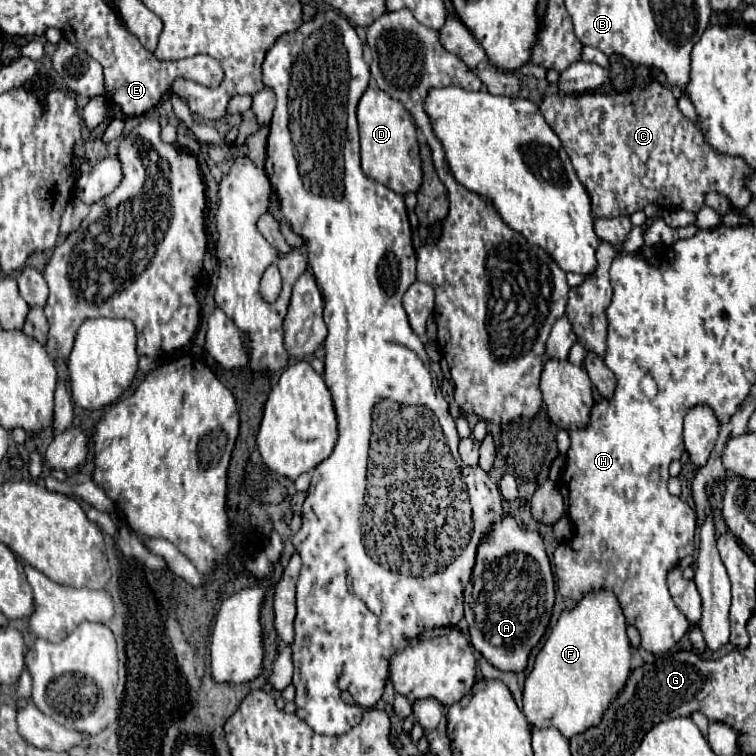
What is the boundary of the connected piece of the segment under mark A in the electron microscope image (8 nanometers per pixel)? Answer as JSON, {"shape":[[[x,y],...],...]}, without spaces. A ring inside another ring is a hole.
{"shape":[[[505,515],[499,521],[495,521],[495,525],[491,525],[491,529],[483,535],[483,541],[479,543],[475,569],[471,573],[471,583],[473,583],[473,589],[469,597],[465,595],[465,619],[469,623],[471,645],[497,669],[513,671],[513,673],[523,671],[531,649],[539,643],[539,639],[543,637],[549,625],[553,599],[555,599],[551,563],[539,533],[521,529],[511,515]]]}

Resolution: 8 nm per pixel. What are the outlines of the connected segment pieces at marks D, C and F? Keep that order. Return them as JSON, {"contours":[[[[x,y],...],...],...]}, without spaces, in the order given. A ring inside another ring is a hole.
{"contours":[[[[367,87],[357,105],[357,121],[359,121],[359,135],[361,135],[363,173],[387,185],[399,195],[417,191],[423,181],[423,173],[421,173],[417,131],[415,131],[409,111],[399,101],[383,93],[381,89]]],[[[637,67],[635,73],[637,73],[637,83],[635,83],[635,87],[633,87],[631,93],[615,93],[615,95],[605,95],[605,93],[561,95],[561,93],[557,93],[557,95],[547,95],[547,97],[543,99],[543,103],[539,105],[539,109],[541,109],[543,117],[545,117],[545,121],[549,123],[549,127],[551,127],[551,129],[557,133],[557,137],[561,139],[561,143],[563,143],[563,147],[565,147],[565,151],[567,151],[567,155],[569,155],[573,167],[575,167],[575,173],[577,173],[579,181],[583,181],[583,187],[587,189],[587,193],[589,193],[589,197],[591,197],[593,217],[597,219],[597,217],[611,217],[611,215],[613,215],[613,217],[617,217],[617,215],[633,215],[635,211],[643,211],[643,207],[649,205],[649,203],[657,203],[657,205],[663,207],[663,209],[685,209],[685,211],[691,211],[691,213],[699,213],[699,209],[703,207],[703,197],[705,197],[705,193],[709,193],[709,191],[719,191],[719,193],[727,195],[729,203],[731,203],[733,207],[737,207],[737,209],[747,207],[747,203],[751,201],[751,193],[743,189],[743,177],[751,171],[751,167],[749,167],[741,157],[717,155],[717,153],[707,145],[707,141],[705,141],[701,129],[699,129],[695,123],[691,123],[691,121],[677,109],[677,99],[673,97],[673,93],[671,93],[669,89],[661,87],[657,81],[649,81],[649,79],[647,79],[647,73],[649,73],[649,71],[643,69],[643,67]]],[[[609,589],[587,591],[571,609],[563,609],[523,683],[523,713],[533,727],[557,727],[571,739],[603,719],[607,705],[623,691],[631,671],[627,621]]]]}

